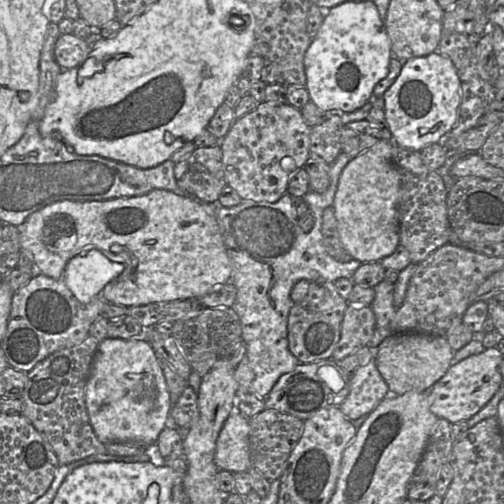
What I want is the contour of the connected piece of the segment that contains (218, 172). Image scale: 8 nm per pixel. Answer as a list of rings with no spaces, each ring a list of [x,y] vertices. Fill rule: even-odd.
[[[220,142],[209,147],[196,147],[187,158],[175,164],[174,175],[178,186],[185,190],[188,196],[204,203],[217,201],[227,185]]]

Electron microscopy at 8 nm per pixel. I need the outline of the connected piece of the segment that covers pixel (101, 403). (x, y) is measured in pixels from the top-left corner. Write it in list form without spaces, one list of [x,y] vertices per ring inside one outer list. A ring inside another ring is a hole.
[[[107,337],[106,339],[100,341],[86,382],[85,403],[94,432],[102,443],[124,442],[137,444],[139,446],[154,447],[153,445],[155,445],[159,434],[169,423],[169,414],[172,404],[161,365],[152,346],[141,338],[122,339]]]

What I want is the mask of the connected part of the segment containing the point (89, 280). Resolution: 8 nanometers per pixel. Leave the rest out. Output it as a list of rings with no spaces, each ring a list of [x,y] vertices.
[[[91,249],[67,262],[62,281],[78,301],[88,303],[123,270],[122,263],[112,262],[100,250]]]

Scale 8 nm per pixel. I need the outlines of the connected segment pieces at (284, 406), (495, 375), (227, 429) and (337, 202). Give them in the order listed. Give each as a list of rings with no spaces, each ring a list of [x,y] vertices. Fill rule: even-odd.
[[[322,359],[311,363],[298,363],[296,367],[288,373],[283,374],[268,396],[265,398],[265,408],[288,413],[301,420],[307,420],[323,409],[331,406],[339,406],[349,393],[351,374],[345,371],[334,359]],[[333,365],[338,370],[344,380],[344,387],[339,392],[333,392],[327,384],[320,378],[318,371],[322,366]]]
[[[496,346],[486,348],[480,354],[472,355],[453,363],[429,390],[430,410],[432,413],[451,424],[470,419],[491,400],[502,386],[502,361],[503,354]]]
[[[237,410],[226,419],[218,435],[214,462],[218,469],[232,473],[252,467],[249,418]]]
[[[381,139],[351,159],[344,167],[334,197],[334,213],[341,242],[363,263],[380,262],[399,245],[398,215],[400,171],[393,160],[393,145]]]

